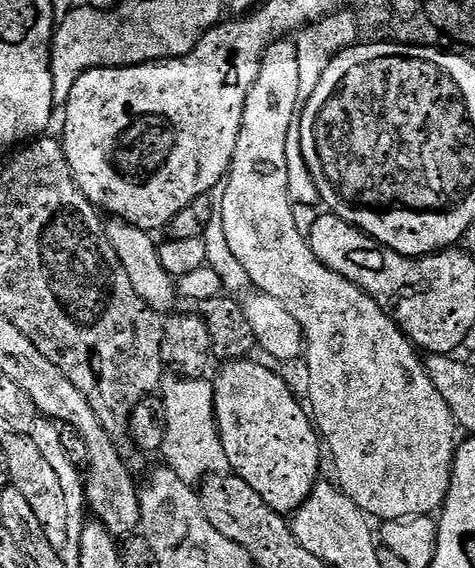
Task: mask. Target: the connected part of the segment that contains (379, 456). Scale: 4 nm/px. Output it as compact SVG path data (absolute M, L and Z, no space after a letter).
M277 40L268 43L260 57L260 67L256 72L256 79L248 95L244 100L244 111L240 120L240 131L234 144L232 162L228 165L226 181L223 183L222 191L224 195L220 198L220 222L224 225L224 242L228 245L228 250L233 254L235 261L249 274L251 285L263 294L279 298L284 302L284 306L294 316L294 320L301 325L301 332L304 334L303 361L308 361L308 402L306 410L310 415L310 421L322 443L323 449L332 457L332 470L336 473L335 485L341 494L349 498L351 502L363 510L365 515L373 519L380 518L384 522L392 522L395 518L413 518L419 514L431 515L439 511L444 504L444 497L448 494L448 484L452 472L452 459L454 457L454 442L452 437L458 434L457 427L454 425L452 413L448 411L448 405L438 396L434 384L428 381L428 376L422 362L419 362L417 351L411 342L401 334L395 322L381 310L380 305L373 302L364 291L358 289L354 284L350 284L342 276L338 276L333 270L327 270L321 262L317 262L315 256L305 239L300 238L296 231L296 226L292 223L292 214L288 211L290 207L289 199L286 197L286 182L288 173L286 172L286 136L290 124L297 117L298 103L301 101L300 93L300 73L298 64L300 55L297 43L288 42L289 40Z

